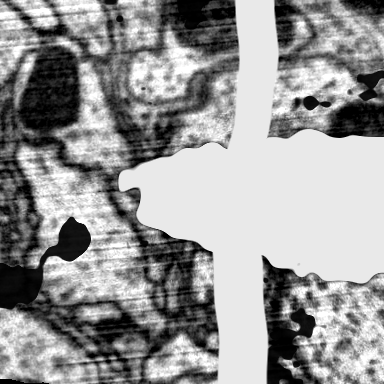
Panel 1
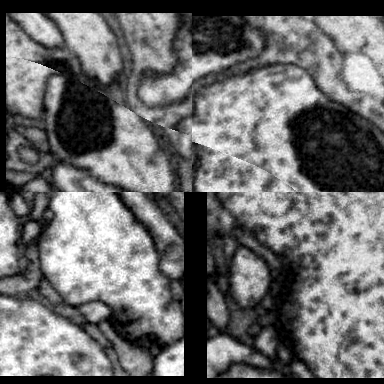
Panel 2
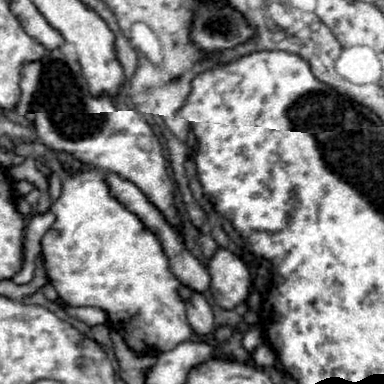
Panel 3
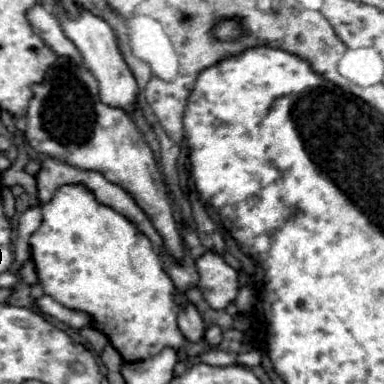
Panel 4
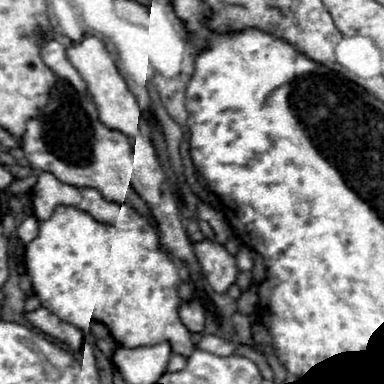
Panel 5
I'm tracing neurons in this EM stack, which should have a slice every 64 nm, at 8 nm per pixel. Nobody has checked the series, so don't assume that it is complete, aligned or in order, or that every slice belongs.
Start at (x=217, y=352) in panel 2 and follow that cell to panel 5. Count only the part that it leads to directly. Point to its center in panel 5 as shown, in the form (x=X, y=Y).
(x=141, y=367)

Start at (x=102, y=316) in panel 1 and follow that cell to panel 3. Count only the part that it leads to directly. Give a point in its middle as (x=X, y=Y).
(x=91, y=316)

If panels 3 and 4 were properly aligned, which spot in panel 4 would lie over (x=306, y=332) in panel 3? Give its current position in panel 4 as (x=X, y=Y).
(x=297, y=333)

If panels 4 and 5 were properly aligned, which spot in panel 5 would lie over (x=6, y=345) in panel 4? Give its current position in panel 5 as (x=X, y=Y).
(x=4, y=359)

